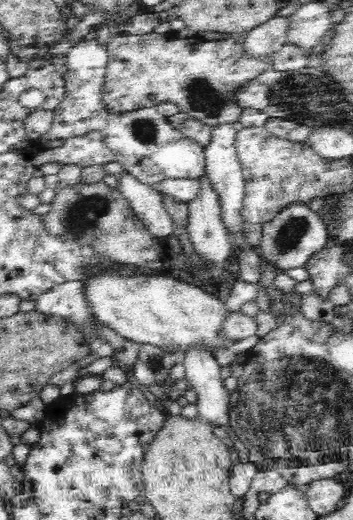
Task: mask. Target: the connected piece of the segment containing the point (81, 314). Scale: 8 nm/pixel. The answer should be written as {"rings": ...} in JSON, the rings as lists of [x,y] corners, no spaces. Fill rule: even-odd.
{"rings":[[[67,280],[65,283],[59,284],[57,287],[53,287],[51,291],[39,295],[35,301],[35,309],[45,315],[59,316],[60,318],[74,323],[79,330],[82,331],[82,335],[90,345],[91,355],[96,354],[99,358],[102,358],[112,356],[114,353],[114,347],[112,347],[112,344],[108,343],[99,333],[95,318],[93,318],[94,314],[84,298],[84,284],[82,280]]]}

